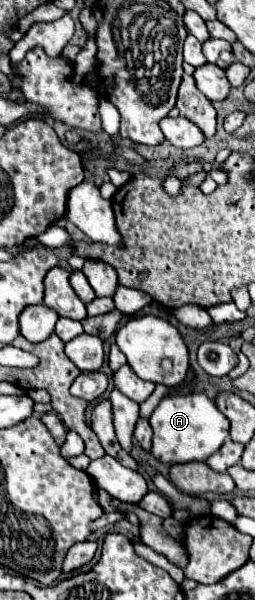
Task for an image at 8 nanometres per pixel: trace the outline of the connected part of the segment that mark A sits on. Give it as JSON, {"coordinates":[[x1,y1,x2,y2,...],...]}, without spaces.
{"coordinates":[[170,394,160,400,152,416,148,418,154,438,152,438,152,456,166,464,182,464,182,462,204,462,210,454,214,454,224,440,228,438,230,422,216,408,216,404,206,394]]}

